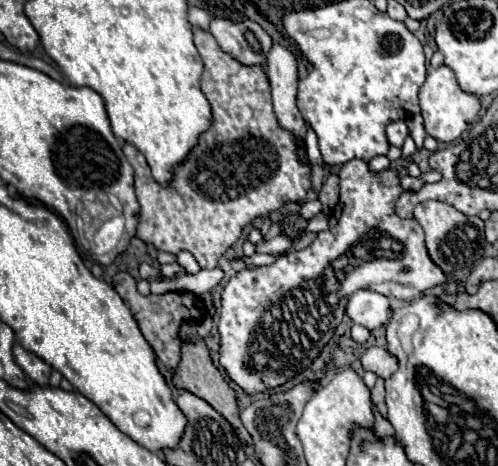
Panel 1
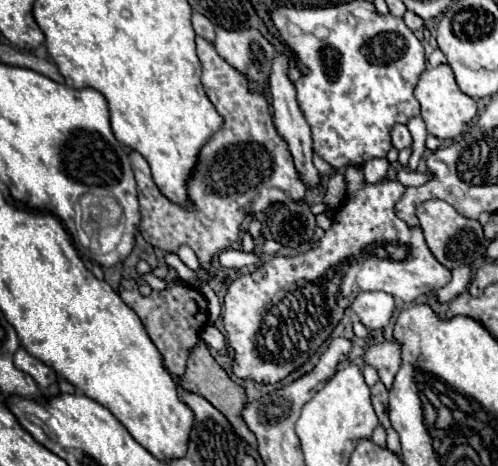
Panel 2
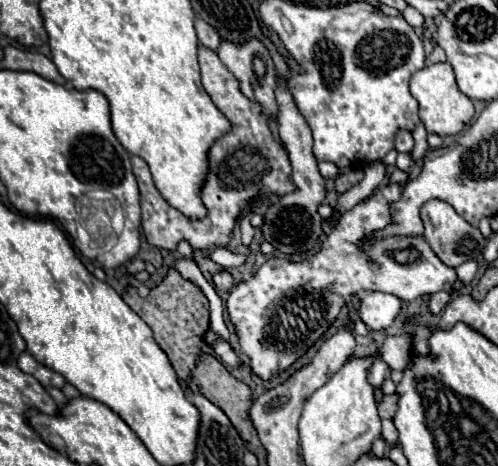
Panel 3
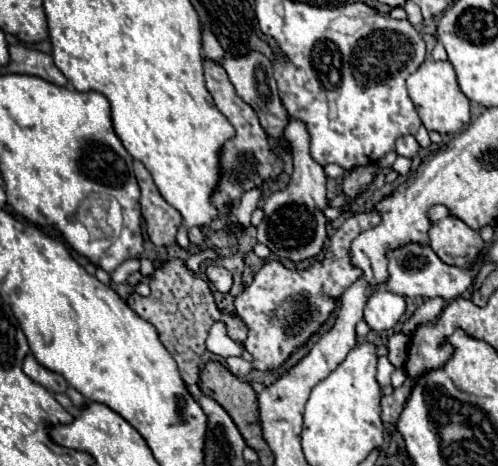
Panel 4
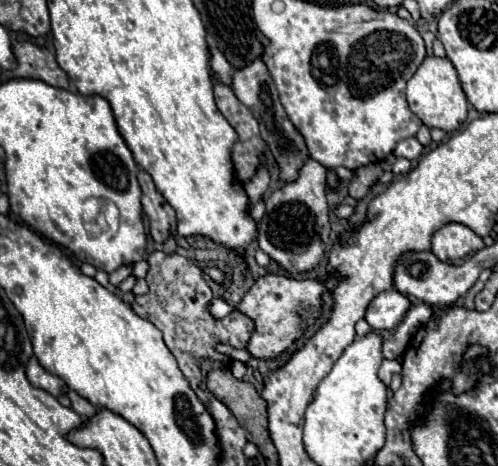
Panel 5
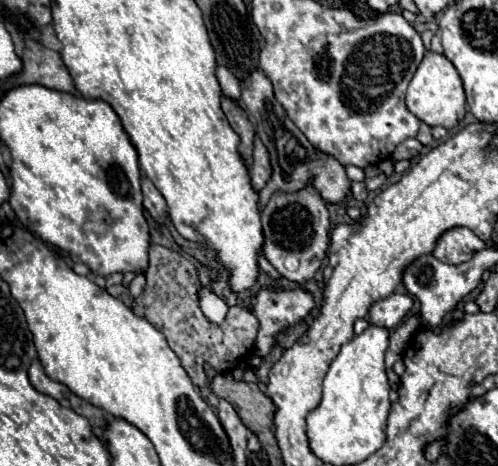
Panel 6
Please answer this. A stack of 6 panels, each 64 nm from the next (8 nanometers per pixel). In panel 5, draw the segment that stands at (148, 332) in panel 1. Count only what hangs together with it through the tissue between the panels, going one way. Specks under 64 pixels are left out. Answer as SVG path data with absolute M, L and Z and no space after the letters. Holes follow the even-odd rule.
M154 250L148 254L150 270L146 274L148 282L148 294L136 296L132 310L138 316L144 316L150 320L162 334L168 350L176 356L180 370L190 380L192 388L198 388L202 384L202 372L200 372L200 360L208 358L212 362L230 362L230 358L216 350L218 344L230 344L232 348L246 348L250 336L254 334L254 322L234 310L222 320L214 320L208 312L208 302L212 300L210 286L202 278L202 270L196 262L180 256L180 254L164 254L162 250Z

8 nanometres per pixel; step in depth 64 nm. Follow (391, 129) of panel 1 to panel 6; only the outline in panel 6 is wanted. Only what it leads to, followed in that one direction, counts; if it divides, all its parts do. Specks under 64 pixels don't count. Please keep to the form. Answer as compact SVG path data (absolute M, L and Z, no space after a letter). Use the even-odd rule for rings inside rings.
M416 138L404 140L392 154L394 160L416 160L424 152L424 146Z

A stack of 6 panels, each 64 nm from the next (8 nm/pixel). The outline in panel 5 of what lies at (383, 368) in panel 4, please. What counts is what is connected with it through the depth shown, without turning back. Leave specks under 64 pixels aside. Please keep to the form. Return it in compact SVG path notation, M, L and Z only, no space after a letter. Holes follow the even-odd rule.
M383 359L382 364L378 371L379 378L389 386L391 378L396 373L401 373L402 365L395 360Z

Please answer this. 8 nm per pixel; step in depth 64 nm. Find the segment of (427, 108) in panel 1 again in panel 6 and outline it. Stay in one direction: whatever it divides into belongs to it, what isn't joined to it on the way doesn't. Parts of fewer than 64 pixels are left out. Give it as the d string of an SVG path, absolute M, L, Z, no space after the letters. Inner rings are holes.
M434 52L424 54L424 60L420 62L420 66L408 86L406 106L418 120L422 120L428 126L444 126L448 130L458 126L458 122L466 114L466 96L464 96L462 80L460 80L454 64L446 56L434 54Z

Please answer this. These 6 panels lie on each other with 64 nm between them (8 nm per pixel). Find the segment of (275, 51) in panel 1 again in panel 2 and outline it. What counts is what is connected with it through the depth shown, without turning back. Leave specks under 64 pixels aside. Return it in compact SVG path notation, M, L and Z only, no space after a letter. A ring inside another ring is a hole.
M276 54L274 64L272 64L272 76L270 76L270 104L274 108L274 126L278 130L278 134L286 140L288 150L294 158L294 166L298 172L298 178L304 182L306 188L316 188L320 186L320 174L312 164L312 138L310 138L310 126L304 120L304 114L298 108L296 102L296 88L294 84L288 80L288 60L282 54Z

